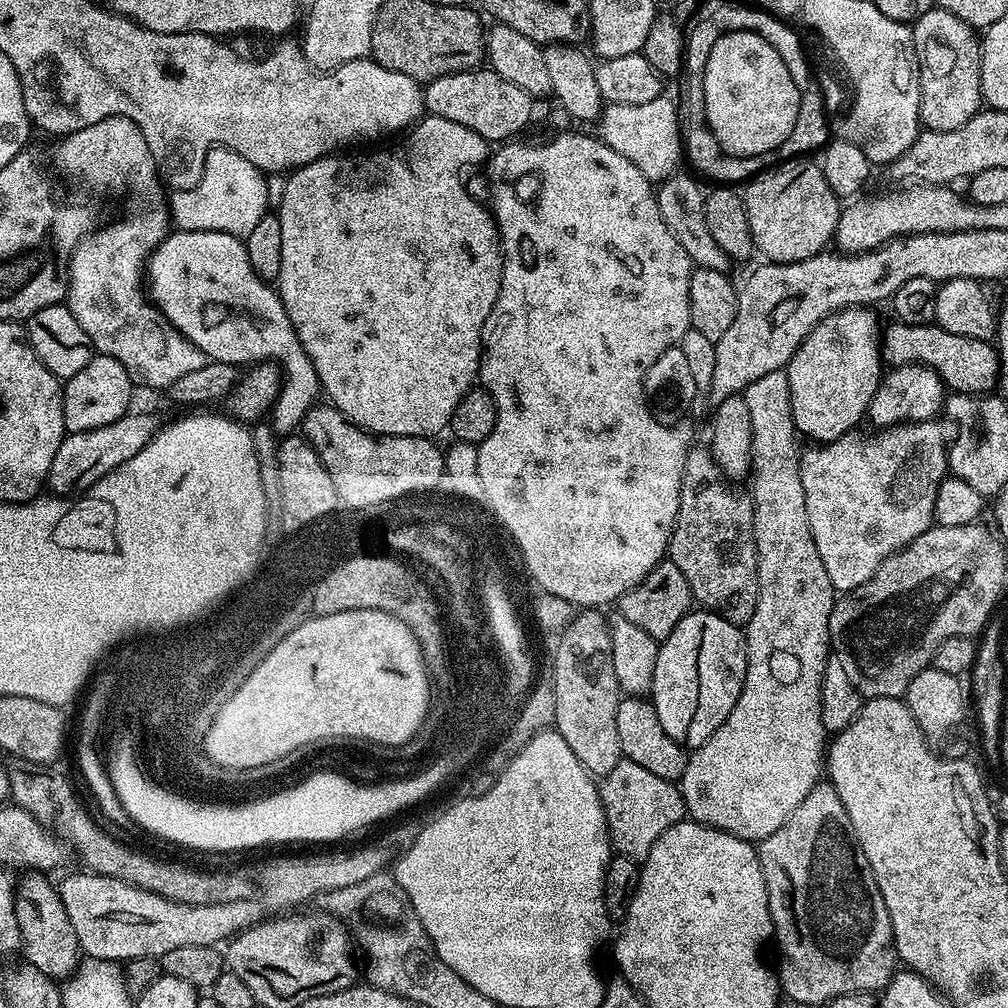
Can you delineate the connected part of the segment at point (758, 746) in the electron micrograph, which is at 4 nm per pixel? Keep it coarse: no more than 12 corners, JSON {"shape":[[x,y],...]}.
{"shape":[[787,371],[750,382],[758,598],[685,813],[766,842],[822,776],[838,593]]}

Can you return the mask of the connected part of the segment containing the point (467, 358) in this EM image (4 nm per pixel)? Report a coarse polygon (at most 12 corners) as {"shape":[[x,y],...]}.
{"shape":[[421,116],[295,169],[278,291],[331,407],[432,438],[504,250]]}

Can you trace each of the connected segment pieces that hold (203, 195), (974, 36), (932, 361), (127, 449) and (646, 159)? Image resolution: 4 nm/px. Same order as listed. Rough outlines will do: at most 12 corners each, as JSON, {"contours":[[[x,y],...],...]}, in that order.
{"contours":[[[219,146],[172,192],[179,231],[246,238],[269,211],[265,173]],[[934,6],[911,25],[918,119],[958,130],[981,111],[977,29]],[[892,322],[889,365],[924,364],[945,389],[988,394],[1000,379],[995,343],[939,324]],[[150,413],[67,433],[47,491],[75,497],[158,431]],[[677,101],[608,104],[598,138],[659,182],[682,164]]]}

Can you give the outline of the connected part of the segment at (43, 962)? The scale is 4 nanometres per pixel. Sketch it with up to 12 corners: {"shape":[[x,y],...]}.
{"shape":[[57,885],[14,888],[23,959],[67,981],[82,960]]}

